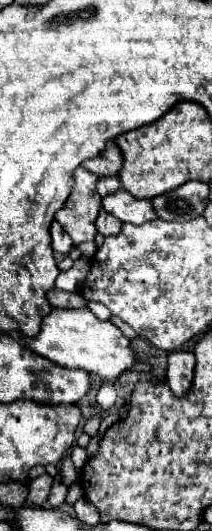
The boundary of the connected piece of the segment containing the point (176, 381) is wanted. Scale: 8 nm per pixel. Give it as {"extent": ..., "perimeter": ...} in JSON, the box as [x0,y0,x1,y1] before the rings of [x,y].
{"extent":[168,351,194,397],"perimeter":[[[176,351],[168,355],[168,387],[176,397],[184,397],[194,379],[194,353],[192,351]]]}

